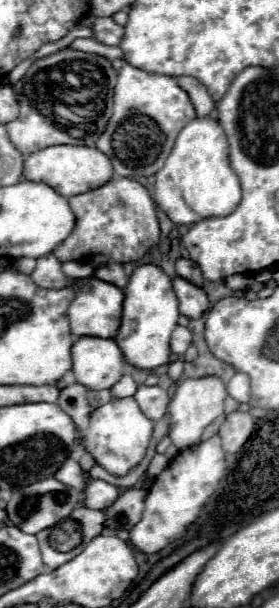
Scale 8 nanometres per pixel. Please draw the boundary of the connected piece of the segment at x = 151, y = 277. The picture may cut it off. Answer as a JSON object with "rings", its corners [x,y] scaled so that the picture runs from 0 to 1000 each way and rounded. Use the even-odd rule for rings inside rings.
{"rings":[[[516,434],[495,438],[459,467],[444,470],[444,513],[437,513],[437,536],[416,553],[423,569],[437,572],[444,589],[495,605],[566,605],[609,595],[609,549],[638,533],[638,490],[616,477],[609,454],[552,438]]]}

